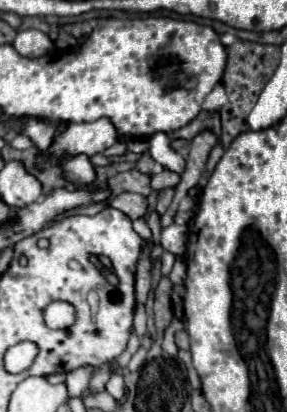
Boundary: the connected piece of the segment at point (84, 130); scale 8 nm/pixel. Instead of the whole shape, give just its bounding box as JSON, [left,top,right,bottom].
[45,117,121,159]

